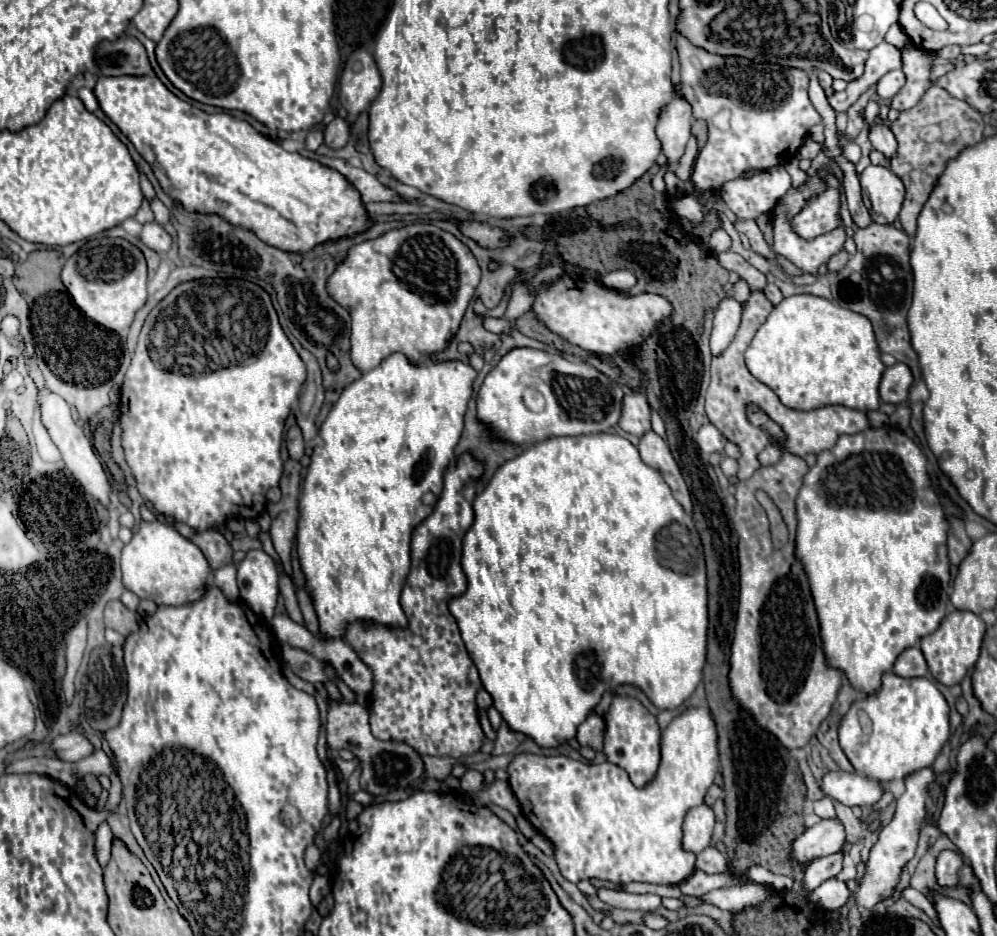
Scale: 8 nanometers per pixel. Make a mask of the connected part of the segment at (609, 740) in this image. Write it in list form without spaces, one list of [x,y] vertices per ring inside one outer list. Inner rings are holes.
[[[614,695],[608,713],[604,715],[604,745],[606,759],[622,767],[636,787],[648,785],[660,765],[660,727],[656,717],[644,709],[644,705],[632,697]]]

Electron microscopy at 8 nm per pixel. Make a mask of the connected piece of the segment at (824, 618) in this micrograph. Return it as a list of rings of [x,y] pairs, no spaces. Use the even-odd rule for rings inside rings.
[[[870,427],[854,435],[842,435],[838,445],[822,451],[816,465],[806,473],[796,497],[796,515],[796,549],[810,577],[828,663],[842,669],[856,689],[874,693],[896,657],[924,635],[934,633],[946,615],[950,591],[946,539],[950,523],[930,485],[926,457],[898,427]]]

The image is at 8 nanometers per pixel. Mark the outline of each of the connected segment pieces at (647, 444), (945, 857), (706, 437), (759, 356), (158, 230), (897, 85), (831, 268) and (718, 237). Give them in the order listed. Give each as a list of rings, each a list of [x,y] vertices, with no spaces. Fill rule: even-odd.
[[[654,431],[646,433],[642,439],[640,439],[640,445],[638,445],[638,451],[640,451],[640,457],[646,465],[650,465],[652,469],[660,471],[660,475],[664,477],[664,481],[668,483],[668,487],[672,489],[672,495],[674,499],[684,507],[684,511],[688,515],[692,515],[692,499],[690,499],[690,491],[682,479],[682,473],[680,473],[680,467],[678,463],[674,461],[668,445],[664,443],[662,437],[658,437]]]
[[[942,851],[936,861],[936,875],[940,885],[958,885],[958,869],[962,859],[954,851]]]
[[[706,423],[700,427],[698,435],[696,435],[696,443],[704,453],[722,453],[724,451],[724,435],[712,425]]]
[[[792,295],[772,309],[746,349],[746,367],[760,383],[768,385],[786,407],[796,411],[812,411],[824,405],[874,411],[880,405],[878,385],[882,371],[886,369],[880,361],[880,351],[870,321],[860,313],[842,309],[840,305],[816,295]]]
[[[146,223],[140,239],[144,245],[172,245],[172,237],[158,223]]]
[[[900,69],[898,71],[890,71],[878,81],[878,95],[882,99],[890,99],[902,89],[904,83],[906,83],[906,75]]]
[[[844,251],[836,253],[836,255],[826,263],[826,267],[828,267],[828,275],[836,275],[836,273],[840,273],[840,271],[844,269],[846,261],[848,261],[848,255],[846,255]]]
[[[714,229],[712,235],[710,235],[710,249],[712,249],[714,253],[722,253],[722,251],[726,251],[728,247],[730,247],[730,237],[728,237],[728,233],[726,233],[724,229]]]

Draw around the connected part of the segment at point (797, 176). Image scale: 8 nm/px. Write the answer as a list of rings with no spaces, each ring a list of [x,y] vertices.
[[[790,165],[790,177],[792,177],[792,187],[802,187],[812,175],[806,171],[800,171],[798,165]]]

